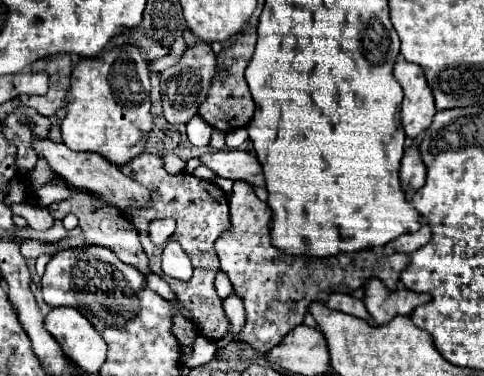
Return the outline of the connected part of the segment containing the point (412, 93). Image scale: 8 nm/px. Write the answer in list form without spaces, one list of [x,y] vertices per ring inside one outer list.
[[[399,59],[393,75],[405,93],[401,103],[401,124],[405,127],[407,137],[417,139],[431,125],[433,115],[437,113],[431,89],[425,81],[423,69],[409,61]]]

